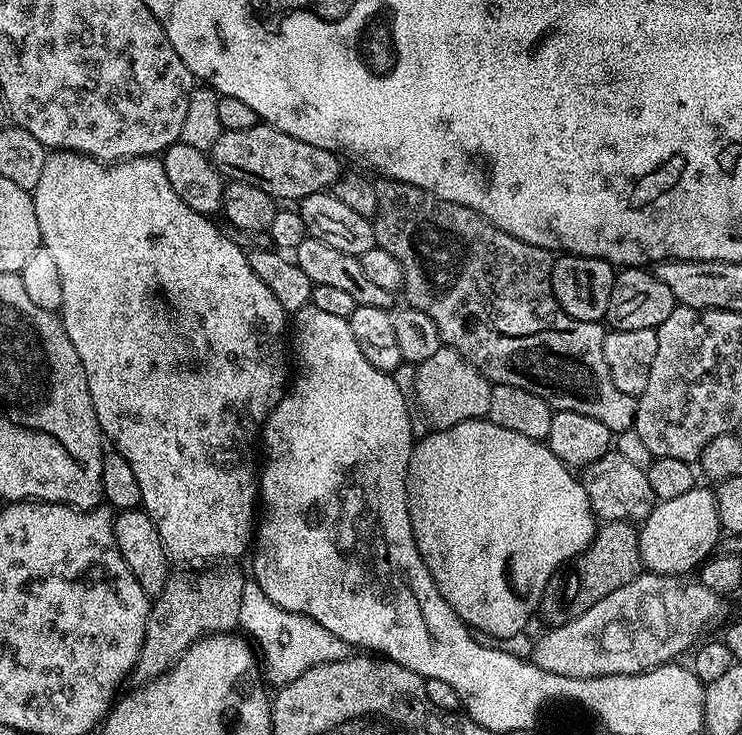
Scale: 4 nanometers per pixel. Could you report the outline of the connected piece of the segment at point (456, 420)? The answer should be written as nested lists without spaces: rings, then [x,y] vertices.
[[[441,346],[426,362],[415,365],[416,404],[433,429],[449,428],[467,420],[487,417],[492,384],[473,364],[454,349]]]

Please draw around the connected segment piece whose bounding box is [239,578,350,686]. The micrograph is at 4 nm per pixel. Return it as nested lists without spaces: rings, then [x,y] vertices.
[[[251,578],[245,579],[242,590],[239,627],[244,628],[243,635],[251,638],[254,644],[256,639],[258,664],[262,669],[263,679],[269,685],[270,683],[276,684],[275,686],[289,684],[294,682],[294,678],[306,674],[306,670],[314,666],[345,660],[350,654],[350,645],[345,640],[330,634],[330,630],[326,630],[308,616],[282,610],[274,602],[270,602],[270,598],[266,598],[266,594]]]

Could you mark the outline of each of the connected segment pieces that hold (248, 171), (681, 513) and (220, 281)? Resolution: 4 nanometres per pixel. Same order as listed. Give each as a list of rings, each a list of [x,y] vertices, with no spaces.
[[[263,122],[250,126],[250,130],[223,131],[210,149],[210,159],[221,176],[246,182],[246,186],[258,186],[258,190],[266,190],[277,202],[299,202],[310,194],[331,189],[342,175],[337,153],[290,138],[290,134]]]
[[[697,486],[686,490],[679,498],[657,503],[638,528],[640,534],[640,563],[649,572],[667,576],[684,576],[713,555],[716,543],[722,537],[716,493],[711,487]]]
[[[56,150],[45,155],[38,186],[31,189],[31,193],[34,214],[38,214],[41,245],[54,257],[62,282],[59,315],[70,342],[74,342],[74,350],[78,350],[82,370],[86,370],[86,382],[100,431],[110,444],[112,439],[111,447],[130,462],[130,470],[134,470],[134,478],[138,478],[138,490],[142,490],[140,503],[143,511],[156,523],[169,557],[232,560],[244,551],[247,553],[254,540],[252,511],[258,508],[258,456],[252,451],[255,448],[257,451],[263,422],[284,395],[290,380],[290,356],[284,353],[284,308],[263,285],[258,274],[250,270],[246,253],[231,242],[227,231],[215,228],[209,217],[190,210],[190,206],[174,194],[174,186],[170,186],[166,178],[163,159],[139,156],[133,160],[105,162],[94,160],[82,152]]]

